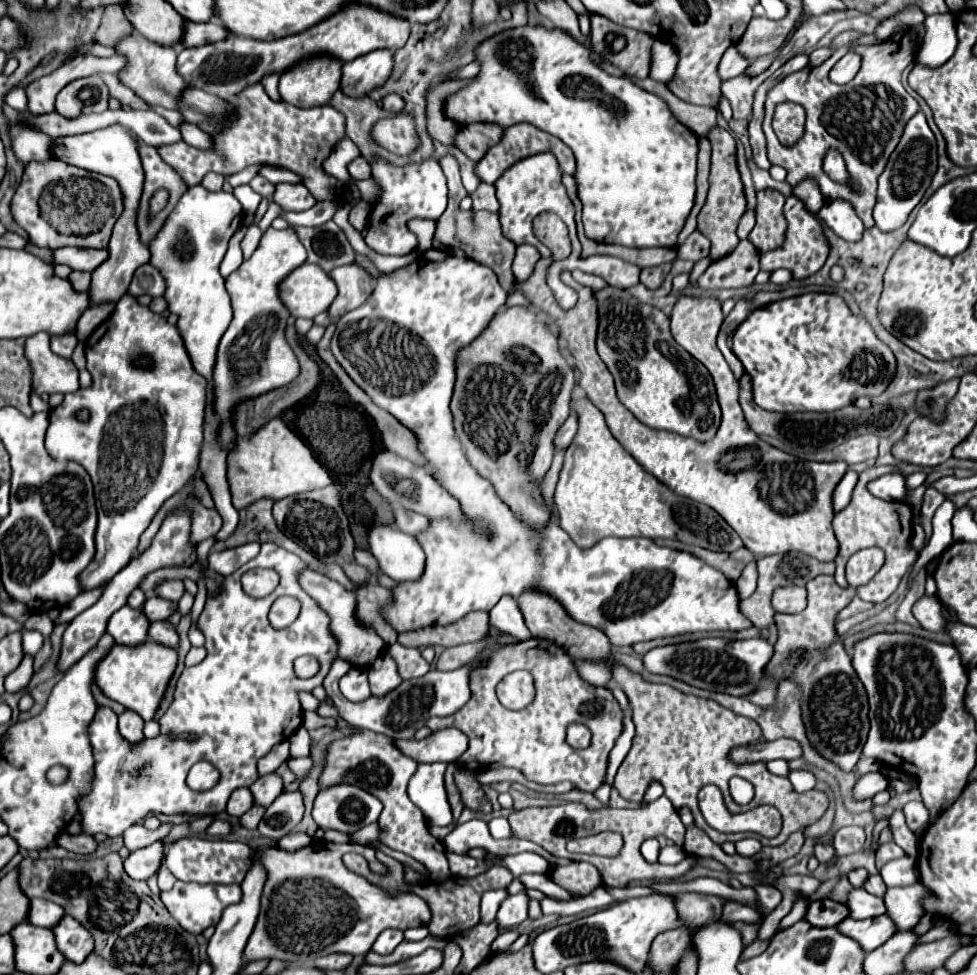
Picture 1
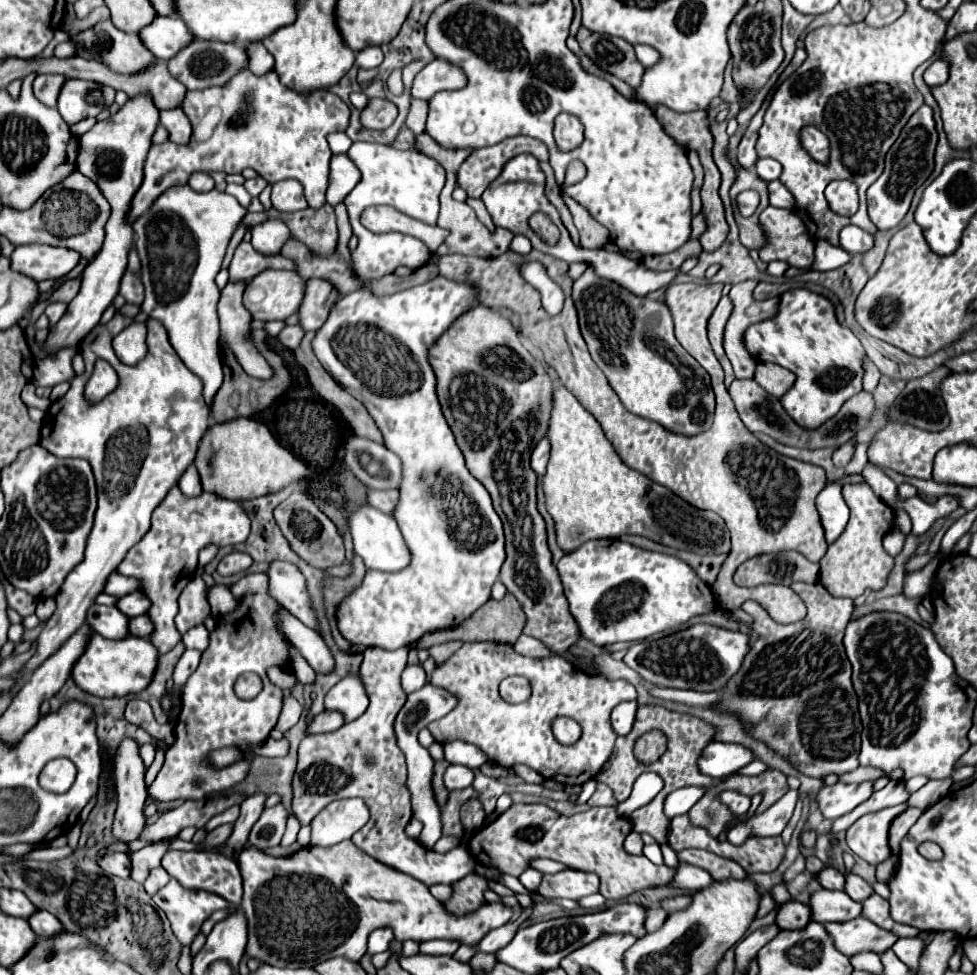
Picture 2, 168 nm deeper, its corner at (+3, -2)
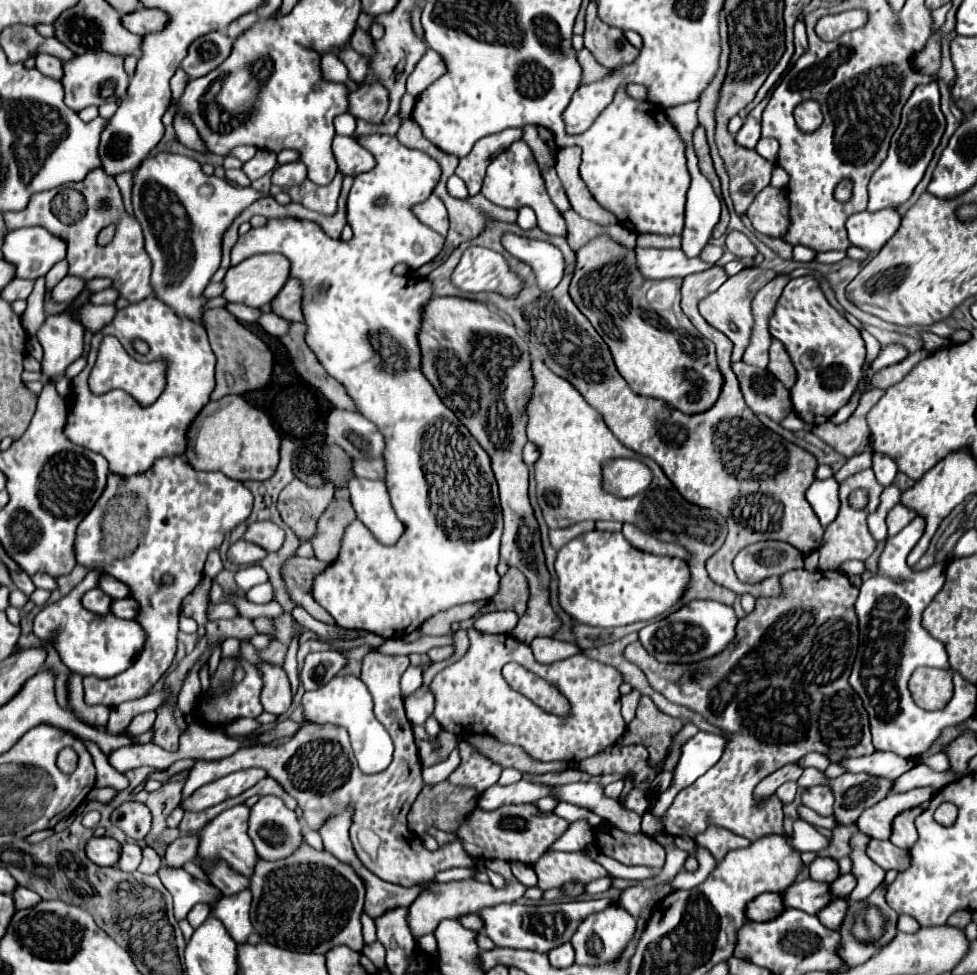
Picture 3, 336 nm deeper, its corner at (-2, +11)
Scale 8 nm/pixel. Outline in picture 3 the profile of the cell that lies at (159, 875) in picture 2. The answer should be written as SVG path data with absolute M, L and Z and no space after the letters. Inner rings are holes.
M144 846L144 860L140 864L140 872L142 874L156 874L162 866L162 858L158 856L158 852L152 846Z

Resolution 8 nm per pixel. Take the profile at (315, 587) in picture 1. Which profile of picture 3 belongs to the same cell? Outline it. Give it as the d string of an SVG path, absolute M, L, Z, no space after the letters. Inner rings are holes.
M266 520L264 522L252 522L246 528L242 538L262 546L264 550L280 550L282 538L284 538L284 530L280 526L276 526L274 522L266 522Z

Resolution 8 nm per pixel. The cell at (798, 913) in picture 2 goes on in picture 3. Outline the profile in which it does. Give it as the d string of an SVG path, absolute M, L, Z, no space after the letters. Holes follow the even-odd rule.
M760 894L758 898L754 898L752 902L748 902L746 906L746 918L752 922L768 922L772 918L776 918L780 912L784 910L784 902L780 898L780 894Z

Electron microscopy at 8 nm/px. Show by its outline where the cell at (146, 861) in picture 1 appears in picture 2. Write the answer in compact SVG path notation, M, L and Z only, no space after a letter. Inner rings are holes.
M107 853L103 859L99 859L99 865L115 877L131 877L131 855L129 853Z

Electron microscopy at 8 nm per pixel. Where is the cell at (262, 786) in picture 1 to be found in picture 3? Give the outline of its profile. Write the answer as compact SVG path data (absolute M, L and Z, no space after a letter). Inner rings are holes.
M244 804L240 806L234 806L230 810L224 810L222 814L218 814L214 820L208 822L208 826L202 828L200 832L200 846L198 846L198 854L196 858L202 862L208 860L208 862L226 862L232 870L236 870L238 874L250 878L252 872L254 872L254 866L256 866L256 860L258 860L258 854L254 850L254 844L252 840L248 838L248 814L250 814L250 808L246 808Z

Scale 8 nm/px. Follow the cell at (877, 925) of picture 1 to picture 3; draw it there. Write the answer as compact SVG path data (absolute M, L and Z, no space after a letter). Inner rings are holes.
M840 898L840 900L834 900L834 902L830 902L828 906L824 906L816 916L818 916L818 920L820 920L826 928L838 930L838 928L840 928L840 922L844 920L846 910L848 910L848 902L846 902L844 898Z

